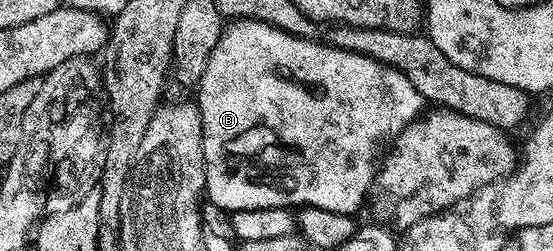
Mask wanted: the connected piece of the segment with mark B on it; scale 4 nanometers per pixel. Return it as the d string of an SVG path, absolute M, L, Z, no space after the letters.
M235 19L233 22L227 23L222 29L222 37L216 42L216 48L210 52L208 58L208 66L206 67L206 74L201 81L198 96L196 95L196 103L198 109L201 110L202 120L202 145L204 146L204 162L206 172L206 191L205 195L208 197L209 203L215 204L218 208L223 209L229 213L239 212L240 210L260 210L261 208L289 208L291 210L301 210L307 208L319 208L320 210L336 210L345 216L357 213L357 208L367 203L370 194L370 184L374 181L374 174L376 171L376 161L379 159L380 151L378 147L381 146L382 140L389 141L391 138L400 135L409 124L423 111L424 101L422 95L416 90L416 86L412 86L412 82L408 82L408 78L404 78L404 74L400 74L400 70L389 68L386 64L373 60L372 58L360 54L359 52L349 52L343 48L334 47L333 43L326 42L326 44L317 44L314 38L307 38L305 36L293 36L284 30L274 28L270 24L265 24L259 20L240 20Z

